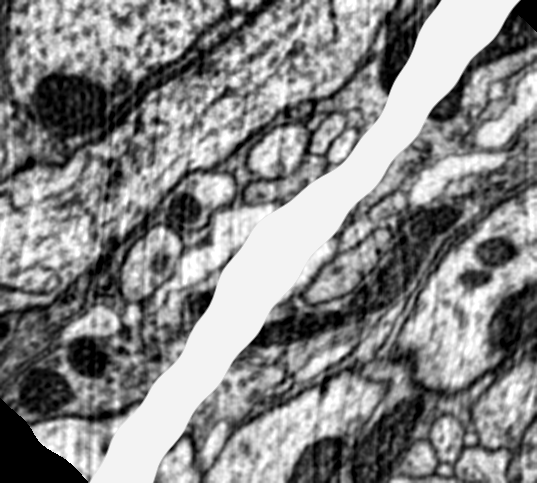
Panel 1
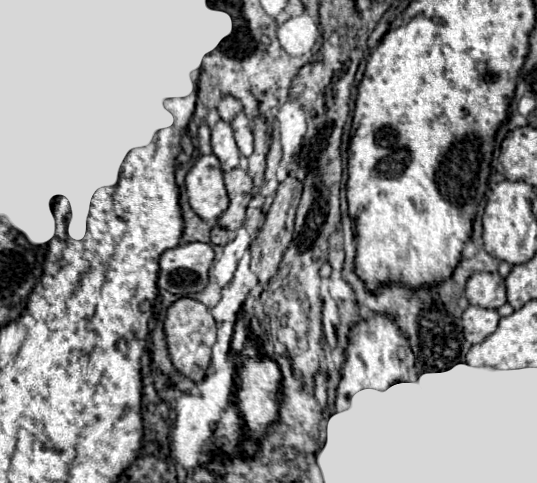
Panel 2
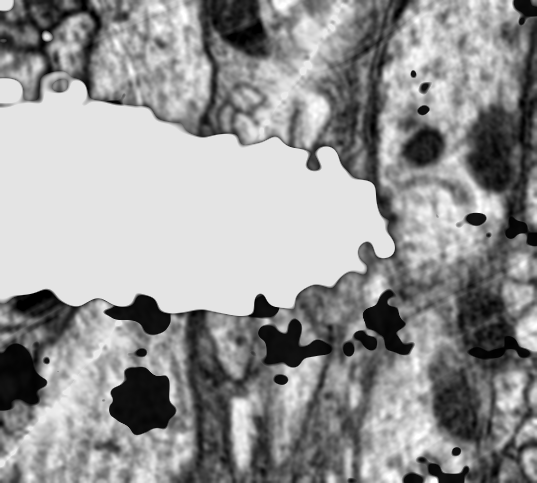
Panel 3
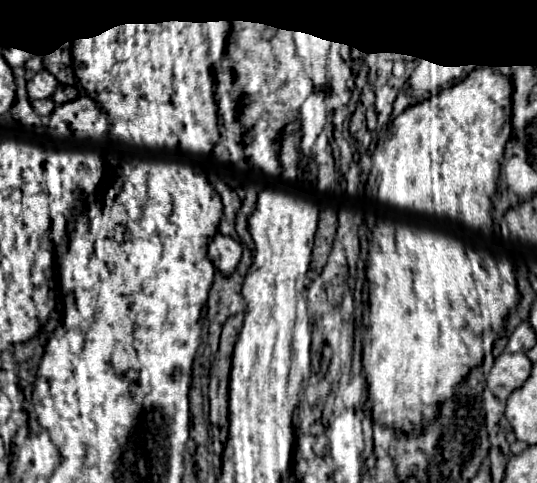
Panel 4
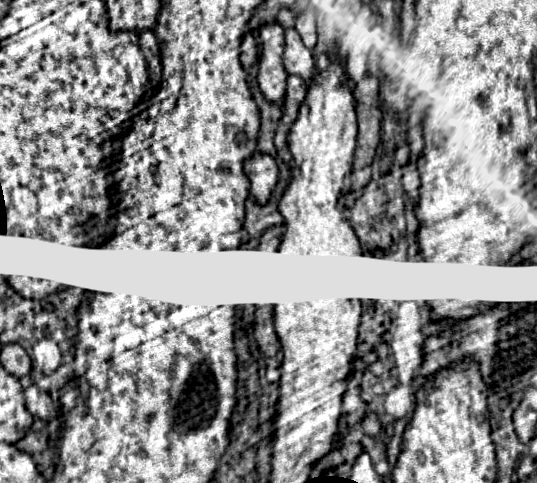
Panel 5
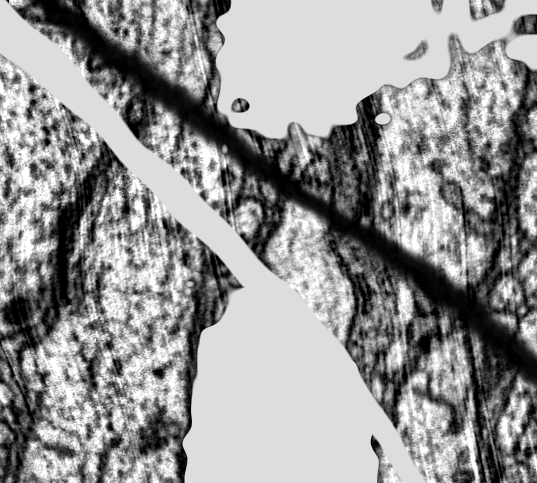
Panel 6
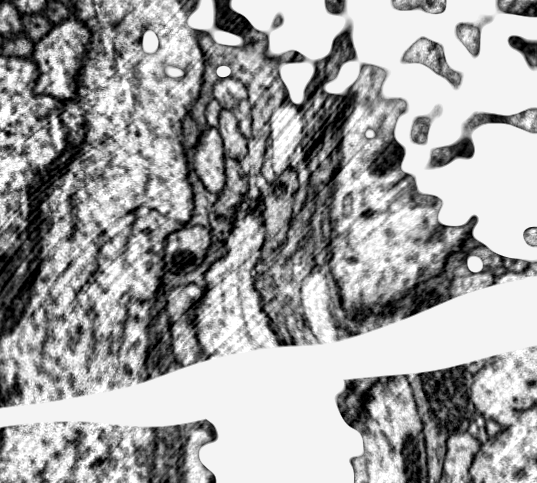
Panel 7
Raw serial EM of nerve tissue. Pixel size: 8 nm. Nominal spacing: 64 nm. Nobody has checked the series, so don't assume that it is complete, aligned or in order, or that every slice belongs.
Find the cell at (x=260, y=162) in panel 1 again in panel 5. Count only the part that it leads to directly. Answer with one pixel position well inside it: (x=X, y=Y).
(x=272, y=76)

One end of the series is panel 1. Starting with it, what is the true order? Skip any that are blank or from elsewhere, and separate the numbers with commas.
1, 2, 3, 7, 6, 5, 4

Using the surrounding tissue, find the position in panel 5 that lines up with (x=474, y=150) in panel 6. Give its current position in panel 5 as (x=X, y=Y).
(x=506, y=51)

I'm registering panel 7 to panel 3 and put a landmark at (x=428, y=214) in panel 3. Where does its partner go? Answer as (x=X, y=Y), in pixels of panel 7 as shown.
(x=377, y=226)

